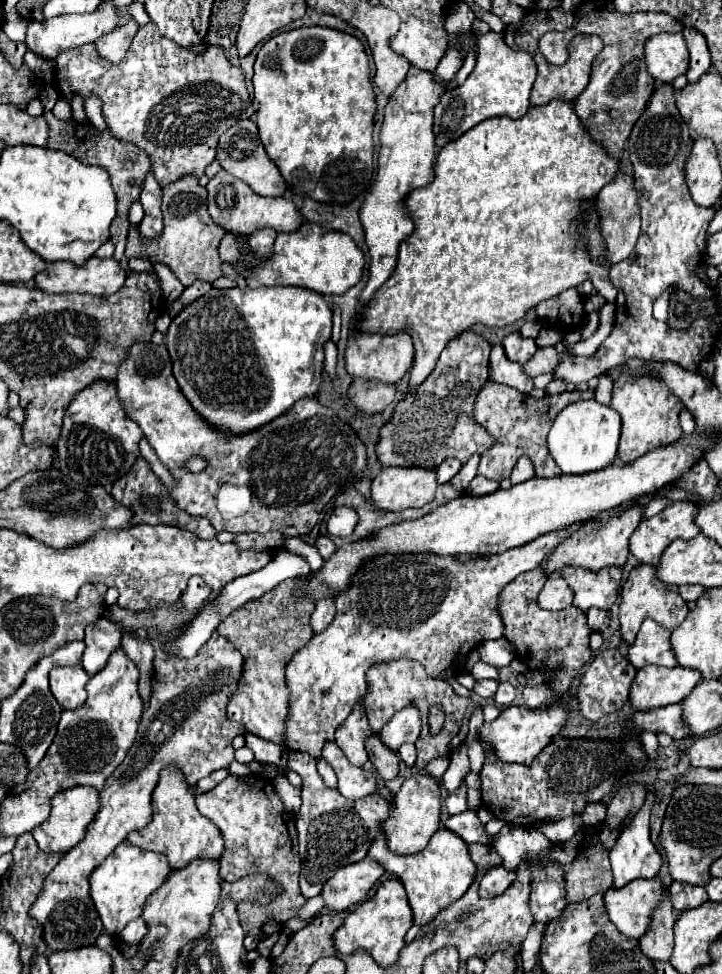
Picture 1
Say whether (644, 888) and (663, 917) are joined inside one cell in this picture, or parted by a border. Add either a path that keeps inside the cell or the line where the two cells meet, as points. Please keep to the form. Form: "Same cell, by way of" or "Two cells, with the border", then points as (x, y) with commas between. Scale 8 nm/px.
Two cells, with the border (639, 940), (643, 937), (643, 934), (647, 933), (653, 910), (658, 909), (659, 904), (662, 902), (663, 894), (666, 891)

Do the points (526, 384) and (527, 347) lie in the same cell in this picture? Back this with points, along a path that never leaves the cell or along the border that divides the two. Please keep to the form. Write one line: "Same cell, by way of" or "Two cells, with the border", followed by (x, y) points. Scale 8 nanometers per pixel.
Two cells, with the border (501, 344), (501, 346), (504, 348), (505, 356), (508, 359), (510, 359), (510, 361), (515, 361), (516, 363), (523, 365)

